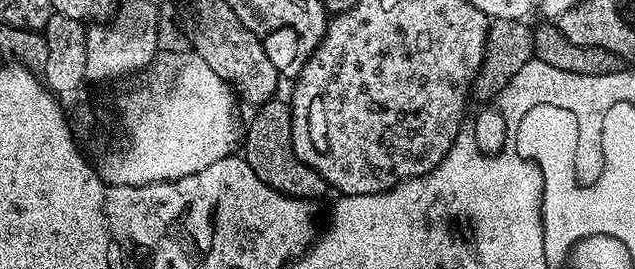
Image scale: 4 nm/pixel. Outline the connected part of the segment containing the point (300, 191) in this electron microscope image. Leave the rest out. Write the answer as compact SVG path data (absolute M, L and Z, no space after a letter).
M275 96L253 111L250 123L244 126L244 157L246 163L272 188L281 194L287 194L290 198L305 198L315 200L328 194L328 187L325 180L304 160L296 156L292 148L292 112L290 111L289 101Z

